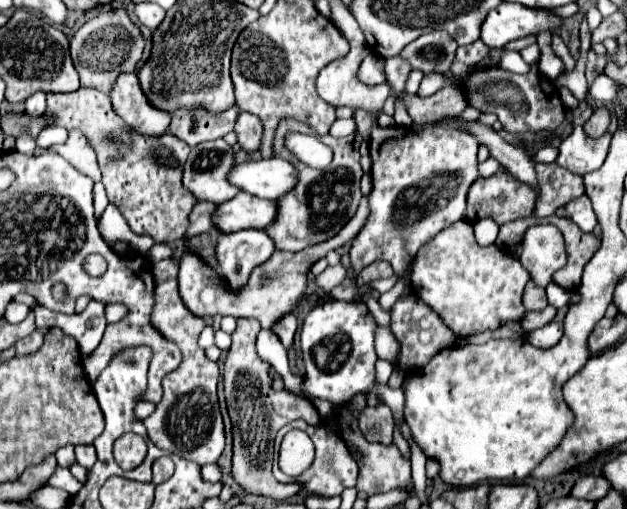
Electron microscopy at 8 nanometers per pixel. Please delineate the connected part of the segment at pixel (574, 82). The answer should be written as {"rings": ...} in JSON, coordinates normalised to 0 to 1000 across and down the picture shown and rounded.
{"rings":[[[935,39],[925,47],[925,71],[928,71],[928,75],[925,75],[925,106],[919,118],[915,138],[900,141],[893,153],[884,157],[884,165],[887,165],[887,173],[909,173],[909,181],[928,196],[928,193],[935,189],[935,181],[938,181],[938,161],[935,161],[933,153],[933,130],[936,106],[941,98],[941,63],[938,63]]]}

